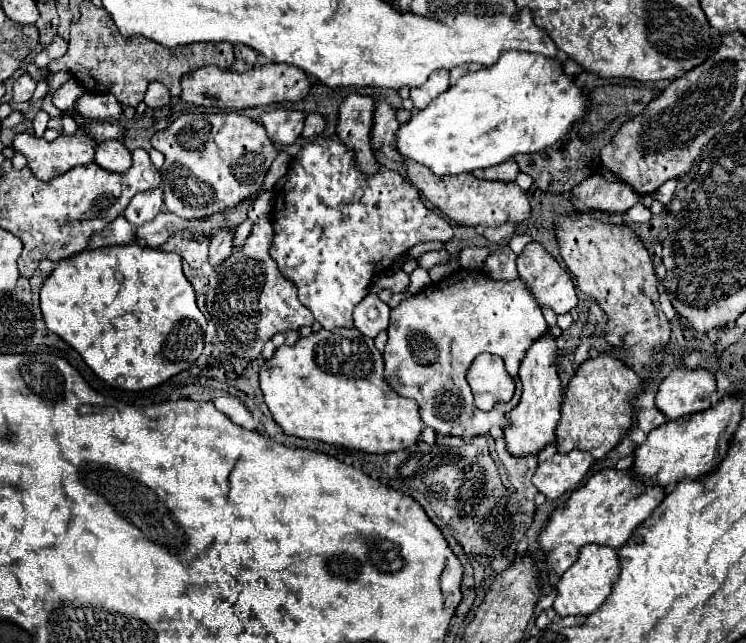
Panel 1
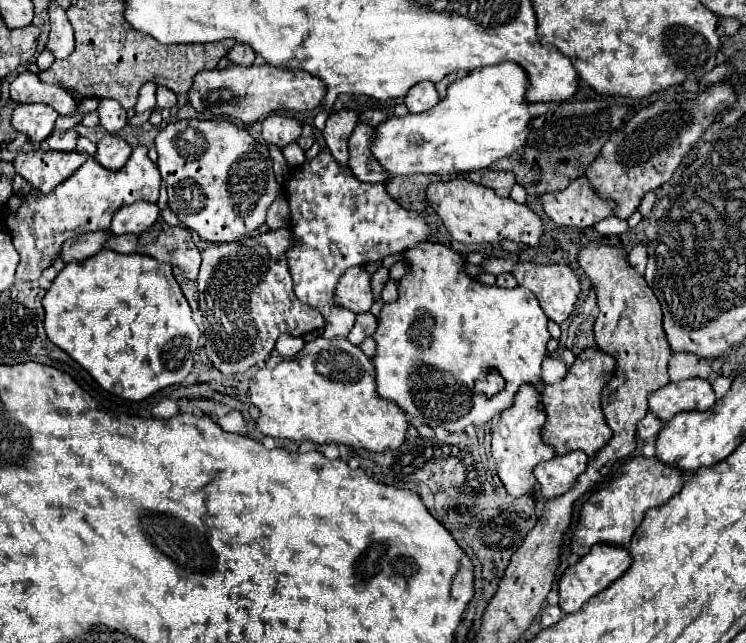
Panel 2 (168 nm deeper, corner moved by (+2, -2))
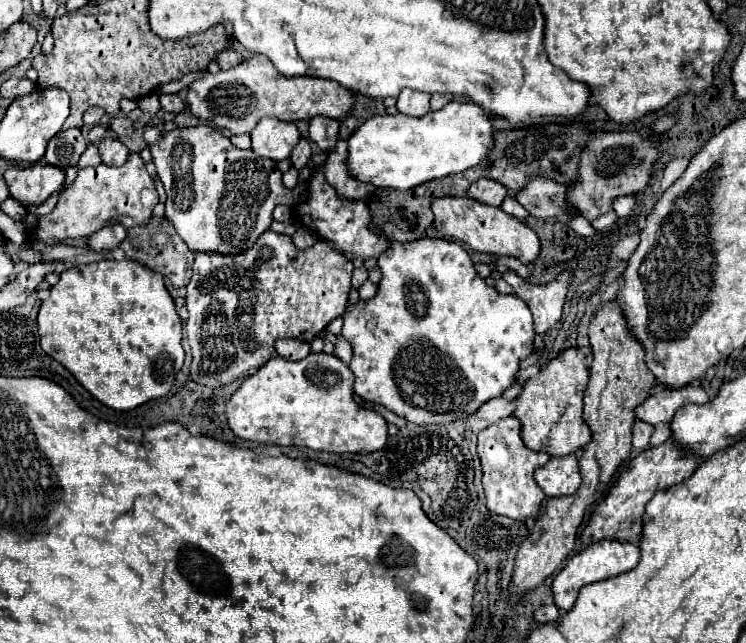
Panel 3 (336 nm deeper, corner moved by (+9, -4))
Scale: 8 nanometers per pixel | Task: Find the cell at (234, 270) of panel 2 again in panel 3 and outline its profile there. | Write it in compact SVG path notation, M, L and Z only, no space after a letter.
M266 231L264 235L260 235L260 239L254 243L252 249L240 253L240 255L200 255L196 253L196 261L192 265L192 279L186 287L186 309L188 309L188 321L186 321L186 335L188 335L188 343L192 349L192 363L190 363L190 379L198 385L210 387L210 389L218 389L226 383L232 383L234 379L238 379L240 375L246 375L246 371L250 367L262 367L268 359L272 359L274 355L274 341L278 339L300 339L304 343L310 343L312 339L318 337L318 333L322 333L328 323L336 317L340 317L348 305L348 289L350 289L350 275L352 275L352 261L348 261L344 255L332 251L326 243L316 243L306 251L296 249L296 245L292 243L292 239L288 235L282 233L274 233L274 231Z

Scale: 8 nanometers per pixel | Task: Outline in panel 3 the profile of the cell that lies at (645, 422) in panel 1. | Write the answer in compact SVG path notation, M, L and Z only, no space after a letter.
M636 421L634 427L632 427L632 445L634 445L636 449L648 447L648 439L650 439L652 431L654 431L652 425L642 423L642 421Z

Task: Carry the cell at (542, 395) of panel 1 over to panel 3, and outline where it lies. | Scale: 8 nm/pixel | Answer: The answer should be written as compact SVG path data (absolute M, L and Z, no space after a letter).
M516 417L502 419L492 423L488 429L478 433L478 457L482 463L482 485L486 495L486 507L502 517L510 517L516 521L538 519L538 509L546 495L534 481L534 469L546 465L550 461L548 453L528 451L520 439L520 421Z

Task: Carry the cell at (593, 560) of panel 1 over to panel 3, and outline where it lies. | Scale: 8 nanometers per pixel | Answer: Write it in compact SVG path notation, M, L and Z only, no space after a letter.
M604 539L604 541L596 541L592 543L590 547L586 547L584 551L580 551L578 555L574 555L566 567L554 577L554 583L552 583L552 593L554 593L554 603L558 609L562 611L570 611L576 597L578 597L578 591L588 585L588 583L594 583L594 581L602 581L602 579L608 579L608 577L616 577L620 573L626 573L630 569L634 569L638 565L638 559L640 559L640 547L636 543L628 543L628 541L614 541L614 539Z

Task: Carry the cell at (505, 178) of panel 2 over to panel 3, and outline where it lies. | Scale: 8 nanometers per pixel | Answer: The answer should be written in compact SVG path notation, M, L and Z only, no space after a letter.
M480 179L480 181L472 183L468 189L468 197L476 199L480 203L486 203L486 205L494 205L494 207L500 207L506 195L508 195L506 187L502 187L500 183L494 183L490 179Z

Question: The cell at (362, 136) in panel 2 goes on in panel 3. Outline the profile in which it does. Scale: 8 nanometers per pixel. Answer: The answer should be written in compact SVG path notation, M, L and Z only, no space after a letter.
M338 141L336 149L328 155L324 163L324 177L328 185L336 189L336 193L348 201L364 201L368 199L376 187L356 181L346 167L346 157L348 157L348 145L346 141Z

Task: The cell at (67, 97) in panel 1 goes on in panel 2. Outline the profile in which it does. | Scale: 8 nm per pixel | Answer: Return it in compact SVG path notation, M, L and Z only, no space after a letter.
M29 103L19 105L13 113L13 127L21 133L25 133L31 141L43 141L53 131L53 123L59 115L55 109L43 103Z

